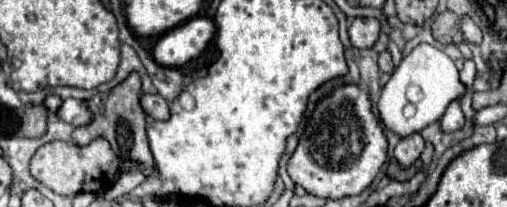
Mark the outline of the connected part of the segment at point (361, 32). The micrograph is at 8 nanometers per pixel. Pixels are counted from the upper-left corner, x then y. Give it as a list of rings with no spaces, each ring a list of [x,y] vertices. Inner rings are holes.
[[[355,18],[349,26],[349,38],[355,48],[371,48],[381,32],[377,18]]]

